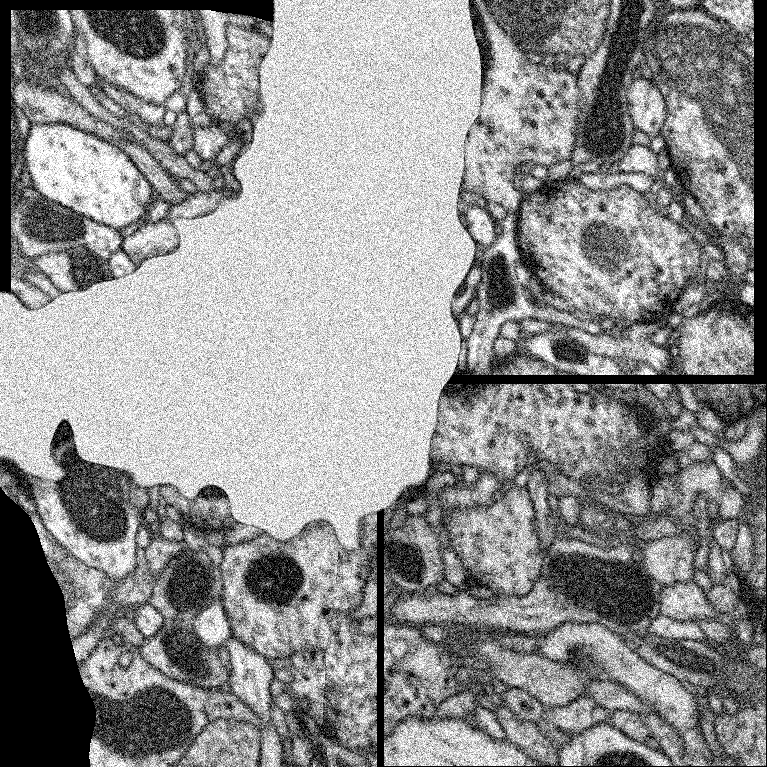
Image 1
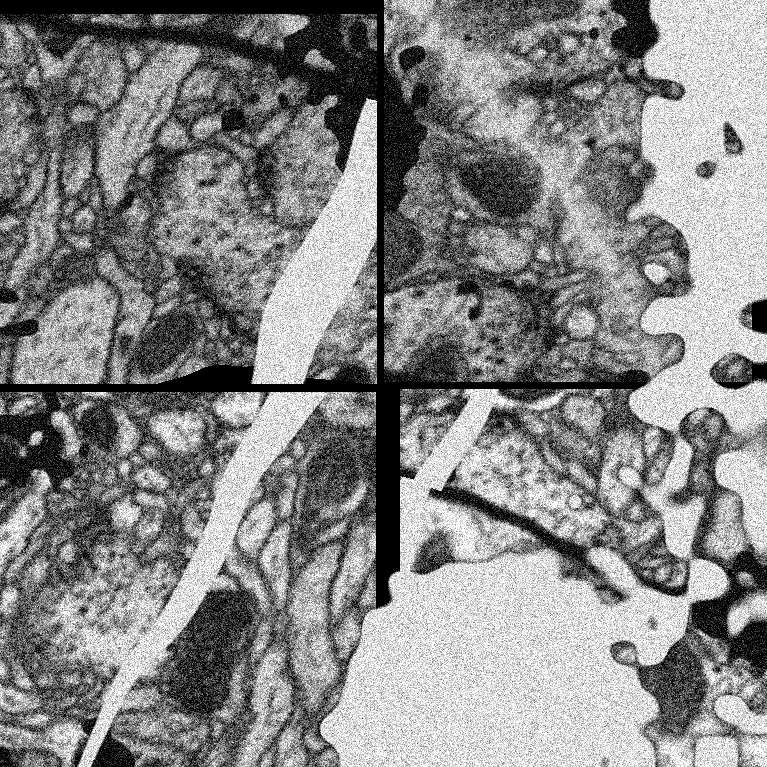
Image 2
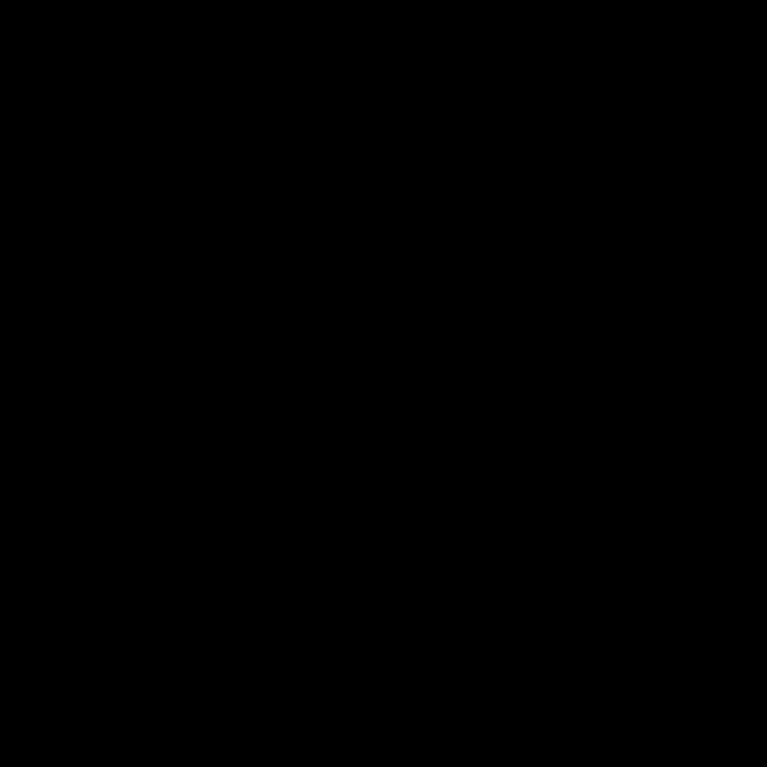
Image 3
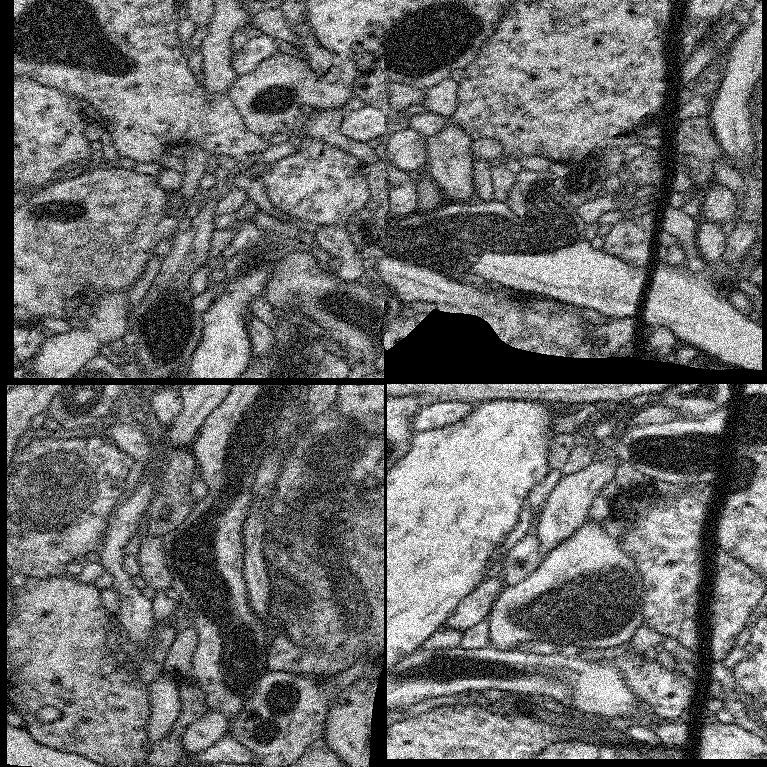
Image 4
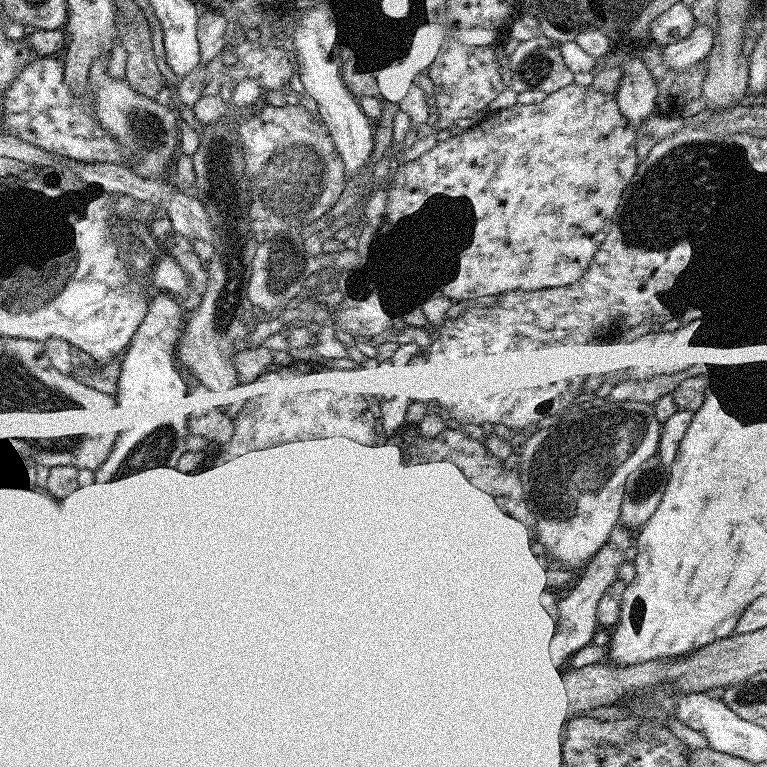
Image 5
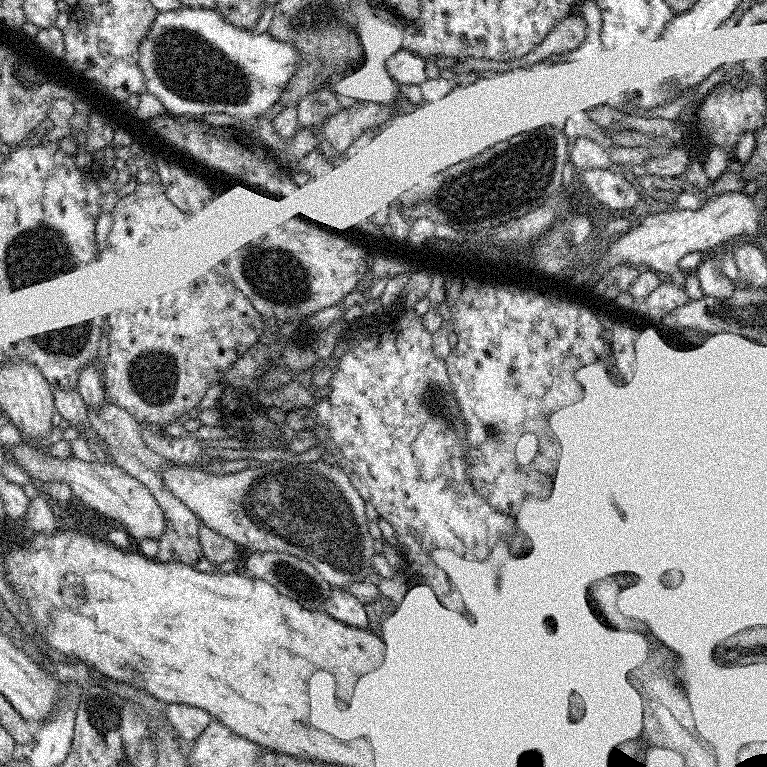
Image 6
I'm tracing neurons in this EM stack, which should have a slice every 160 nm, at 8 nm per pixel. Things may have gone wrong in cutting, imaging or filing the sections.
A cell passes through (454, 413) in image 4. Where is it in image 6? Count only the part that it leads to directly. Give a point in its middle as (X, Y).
(189, 723)

